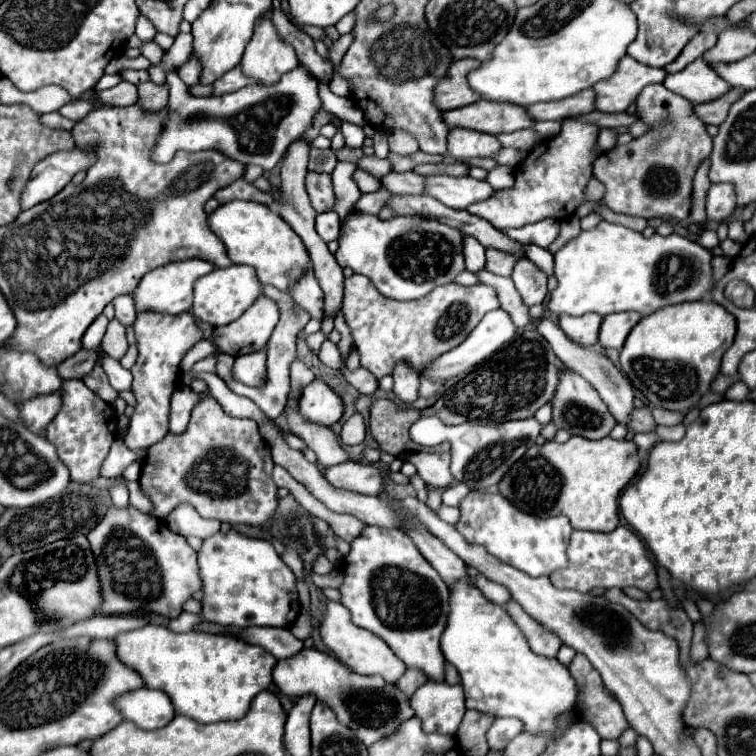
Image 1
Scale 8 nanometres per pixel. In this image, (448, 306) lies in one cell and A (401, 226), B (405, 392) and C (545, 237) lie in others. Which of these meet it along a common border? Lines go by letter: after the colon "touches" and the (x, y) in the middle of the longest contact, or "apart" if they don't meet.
A: touches (395, 298)
B: touches (407, 361)
C: apart

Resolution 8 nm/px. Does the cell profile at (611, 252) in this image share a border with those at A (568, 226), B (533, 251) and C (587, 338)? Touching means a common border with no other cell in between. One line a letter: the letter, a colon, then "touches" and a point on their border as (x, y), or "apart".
A: touches (567, 242)
B: touches (554, 264)
C: touches (582, 314)

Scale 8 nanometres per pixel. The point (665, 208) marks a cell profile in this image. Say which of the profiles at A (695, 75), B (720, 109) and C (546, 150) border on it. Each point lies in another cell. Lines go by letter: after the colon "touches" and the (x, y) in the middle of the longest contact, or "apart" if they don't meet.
A: touches (677, 94)
B: touches (698, 115)
C: touches (591, 166)

